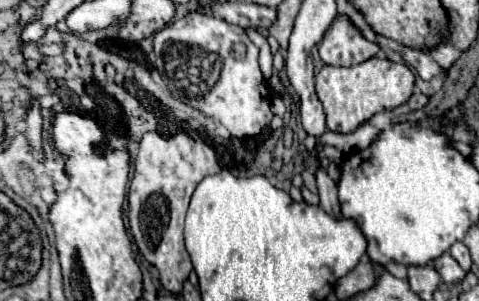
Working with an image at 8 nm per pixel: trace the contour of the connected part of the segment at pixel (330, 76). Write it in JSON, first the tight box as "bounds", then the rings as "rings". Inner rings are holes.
{"bounds":[316,57,414,133],"rings":[[[372,57],[352,67],[324,65],[316,73],[316,93],[326,111],[326,127],[336,133],[352,133],[376,113],[392,111],[404,105],[414,87],[414,75],[404,63]]]}

